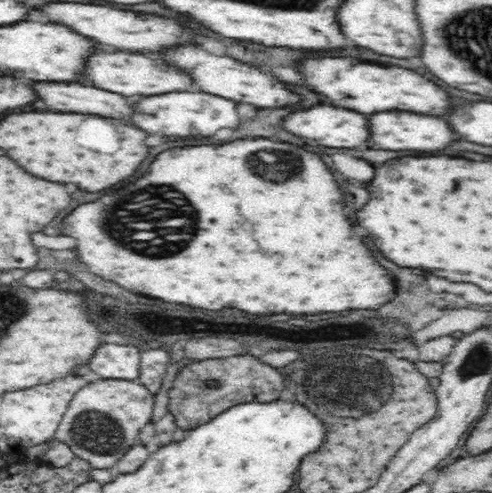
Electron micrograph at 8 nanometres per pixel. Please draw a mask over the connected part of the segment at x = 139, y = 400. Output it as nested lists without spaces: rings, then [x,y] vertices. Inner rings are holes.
[[[90,378],[88,386],[74,394],[61,423],[48,442],[67,444],[76,457],[94,468],[109,470],[139,444],[140,430],[148,424],[155,394],[138,380]]]

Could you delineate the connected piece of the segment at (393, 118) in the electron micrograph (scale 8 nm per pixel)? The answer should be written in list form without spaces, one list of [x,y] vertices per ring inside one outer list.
[[[374,112],[366,116],[366,130],[368,130],[368,140],[376,144],[380,150],[436,150],[448,144],[450,140],[450,130],[446,124],[438,118],[430,118],[424,114],[414,114],[414,112]]]

